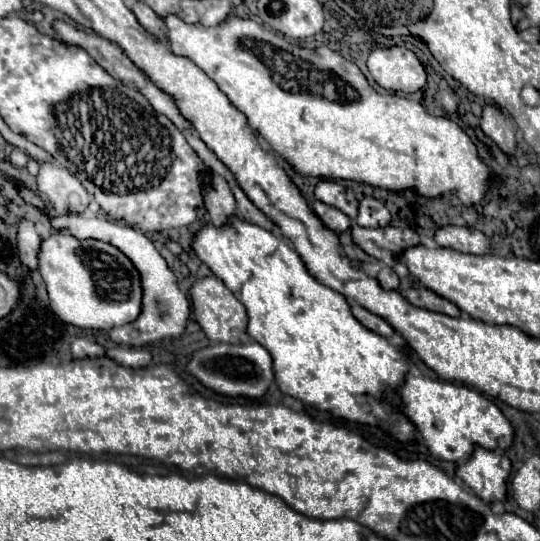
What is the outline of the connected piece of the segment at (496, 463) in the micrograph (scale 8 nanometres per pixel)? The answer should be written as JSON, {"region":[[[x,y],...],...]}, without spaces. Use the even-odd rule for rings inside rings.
{"region":[[[475,446],[471,458],[459,464],[455,474],[487,504],[505,500],[511,460],[505,454]]]}

